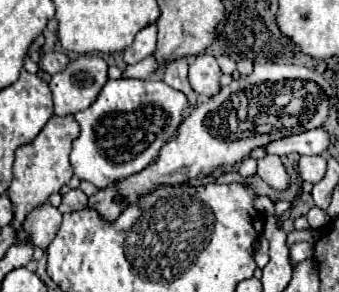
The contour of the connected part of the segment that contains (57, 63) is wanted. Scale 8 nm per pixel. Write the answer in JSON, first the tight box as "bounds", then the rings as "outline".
{"bounds":[40,52,68,76],"outline":[[[48,52],[48,54],[44,54],[42,60],[40,60],[40,68],[42,68],[44,72],[48,72],[50,76],[62,72],[62,70],[66,68],[66,64],[68,64],[68,56],[62,54],[62,52]]]}

